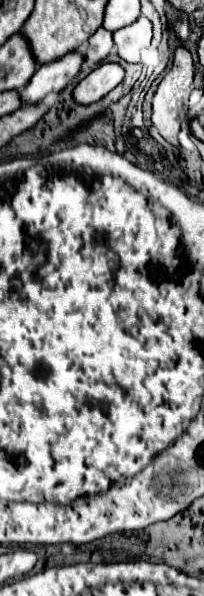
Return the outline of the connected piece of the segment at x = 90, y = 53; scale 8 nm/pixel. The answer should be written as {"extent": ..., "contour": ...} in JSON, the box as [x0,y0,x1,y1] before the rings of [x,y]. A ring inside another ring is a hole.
{"extent":[84,28,114,64],"contour":[[[98,28],[92,38],[88,40],[88,48],[84,50],[84,60],[90,64],[100,64],[112,50],[114,42],[112,42],[112,32]]]}

